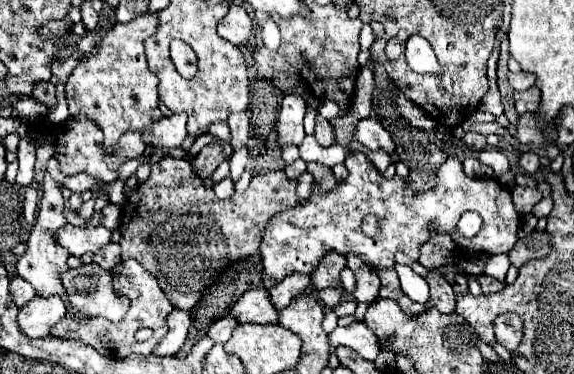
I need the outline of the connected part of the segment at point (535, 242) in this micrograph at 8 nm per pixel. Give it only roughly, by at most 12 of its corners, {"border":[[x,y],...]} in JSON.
{"border":[[533,231],[509,251],[511,265],[547,257],[551,235]]}

